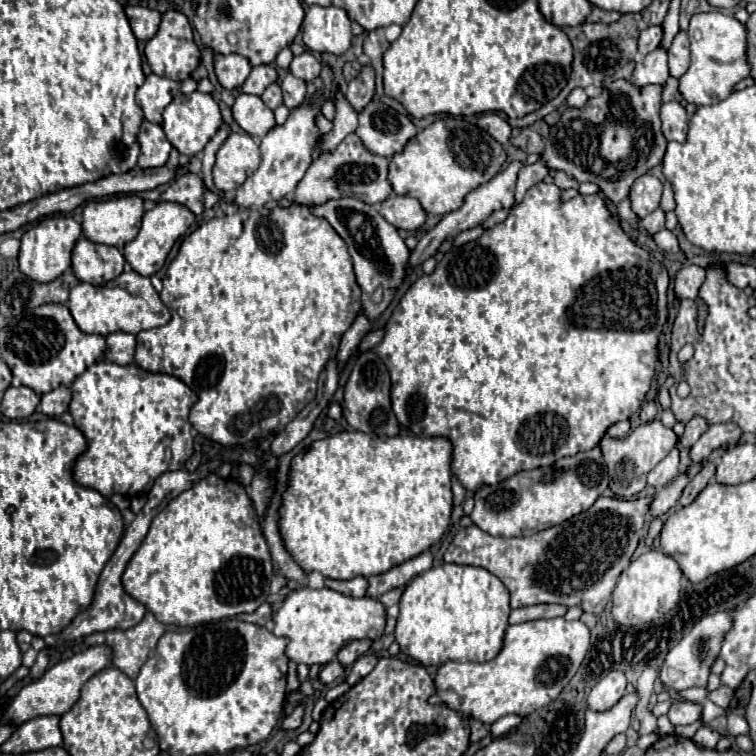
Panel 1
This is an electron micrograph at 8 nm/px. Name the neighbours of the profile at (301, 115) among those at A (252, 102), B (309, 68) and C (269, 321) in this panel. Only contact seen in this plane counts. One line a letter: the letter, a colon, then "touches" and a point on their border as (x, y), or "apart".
A: touches (267, 132)
B: apart
C: touches (256, 206)

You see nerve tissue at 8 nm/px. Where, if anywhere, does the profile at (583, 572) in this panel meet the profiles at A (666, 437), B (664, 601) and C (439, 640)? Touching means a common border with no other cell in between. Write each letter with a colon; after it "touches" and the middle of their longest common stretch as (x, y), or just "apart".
A: touches (623, 498)
B: touches (618, 577)
C: touches (487, 571)

